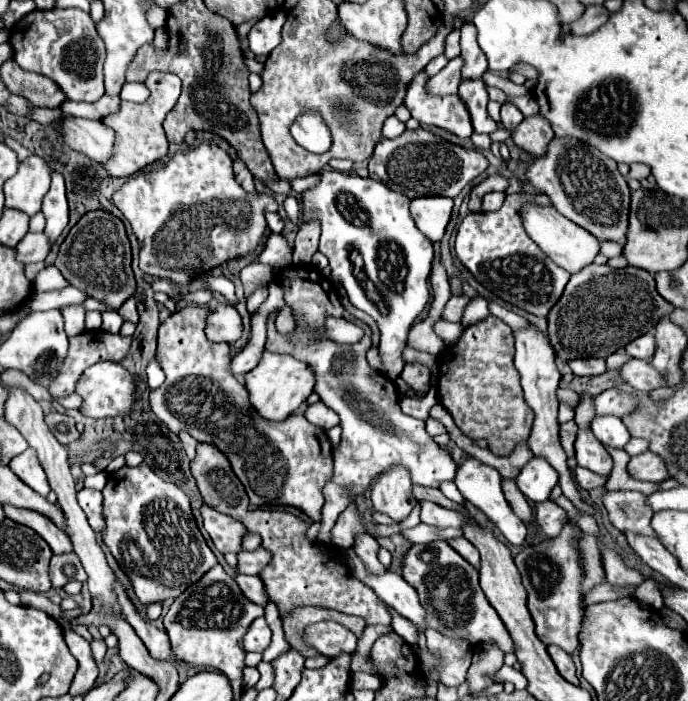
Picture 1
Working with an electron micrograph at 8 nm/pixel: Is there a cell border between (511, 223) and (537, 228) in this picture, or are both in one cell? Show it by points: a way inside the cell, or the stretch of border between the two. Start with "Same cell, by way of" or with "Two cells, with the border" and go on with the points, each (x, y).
Two cells, with the border (552, 206), (526, 205), (522, 208), (521, 214), (525, 231), (529, 234), (529, 237), (537, 243), (545, 255), (549, 256), (549, 259), (556, 263)

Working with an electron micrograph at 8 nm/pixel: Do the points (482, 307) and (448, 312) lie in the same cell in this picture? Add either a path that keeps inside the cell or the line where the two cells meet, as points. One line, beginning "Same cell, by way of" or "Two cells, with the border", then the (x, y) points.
Two cells, with the border (461, 322), (465, 309), (467, 308), (467, 305), (471, 302), (471, 295)

